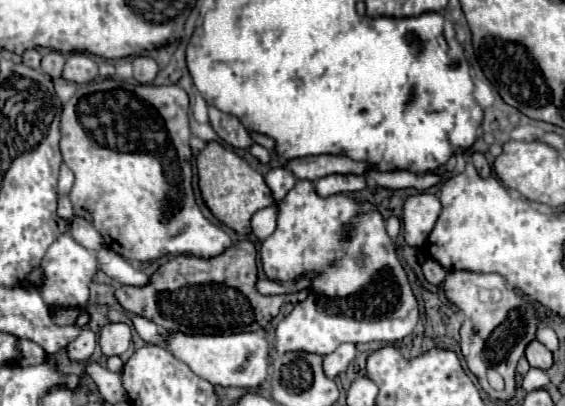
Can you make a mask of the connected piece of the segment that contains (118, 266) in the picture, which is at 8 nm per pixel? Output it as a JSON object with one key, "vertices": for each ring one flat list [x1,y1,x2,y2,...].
{"vertices":[[99,249,97,261,101,271,105,271,109,277,123,285,145,285,149,281,149,275,145,275,139,269,133,269,121,255,117,255,111,249]]}

